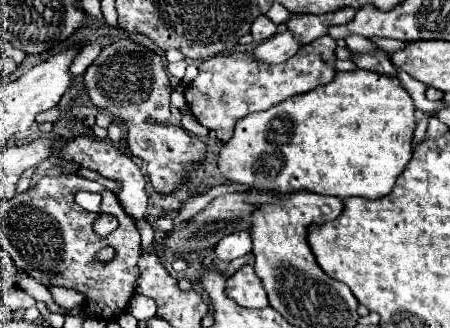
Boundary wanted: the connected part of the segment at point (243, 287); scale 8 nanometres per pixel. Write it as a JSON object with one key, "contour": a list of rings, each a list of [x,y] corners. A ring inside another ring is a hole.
{"contour":[[[242,266],[226,280],[226,296],[244,308],[266,308],[268,298],[262,280],[252,266]]]}

